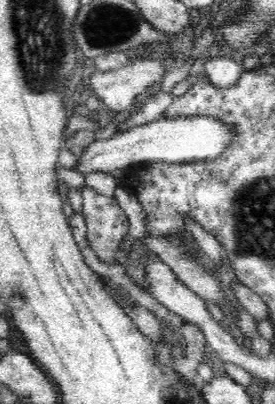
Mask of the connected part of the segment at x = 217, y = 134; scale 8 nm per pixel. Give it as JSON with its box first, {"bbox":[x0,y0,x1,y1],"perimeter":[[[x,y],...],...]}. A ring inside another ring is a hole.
{"bbox":[75,116,235,175],"perimeter":[[[178,116],[178,118],[161,117],[156,121],[118,132],[110,137],[110,139],[92,142],[85,148],[81,156],[78,156],[75,170],[76,172],[80,172],[80,174],[86,175],[90,174],[90,172],[112,173],[114,170],[122,170],[136,164],[152,161],[180,164],[195,160],[212,160],[228,148],[228,145],[231,143],[231,138],[234,135],[235,128],[234,130],[228,128],[226,122],[218,120],[213,116],[186,116],[186,118],[182,118],[181,116]]]}

